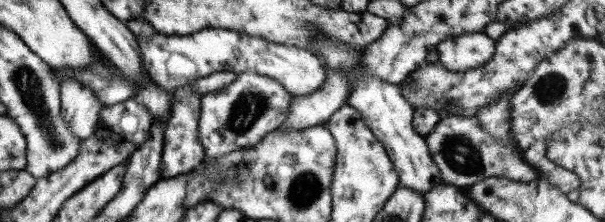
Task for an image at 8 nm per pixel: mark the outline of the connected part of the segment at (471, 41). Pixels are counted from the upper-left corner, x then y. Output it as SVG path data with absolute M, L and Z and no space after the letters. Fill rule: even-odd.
M484 31L450 36L436 44L440 64L450 71L468 71L482 66L496 51L495 40Z

